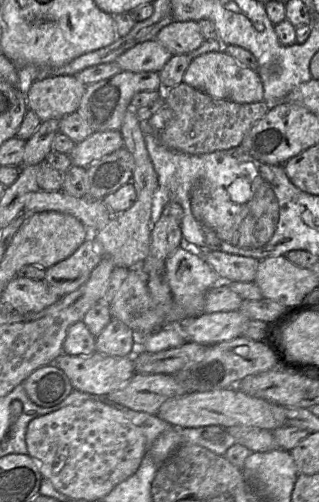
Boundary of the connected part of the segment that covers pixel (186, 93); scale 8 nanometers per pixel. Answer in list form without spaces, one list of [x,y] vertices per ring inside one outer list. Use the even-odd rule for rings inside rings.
[[[184,82],[163,90],[165,105],[173,111],[168,125],[158,132],[159,141],[166,148],[185,154],[206,154],[241,145],[252,126],[265,116],[270,104],[264,100],[254,103],[236,103],[216,99]]]

